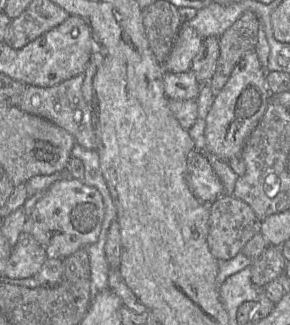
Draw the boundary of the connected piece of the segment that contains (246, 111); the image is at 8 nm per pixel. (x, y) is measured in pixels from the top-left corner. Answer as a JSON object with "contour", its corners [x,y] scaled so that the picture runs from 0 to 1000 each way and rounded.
{"contour":[[[879,151],[834,172],[766,277],[741,295],[714,354],[707,465],[769,495],[786,495],[797,483],[831,474],[848,431],[903,363],[934,298],[917,228]]]}

